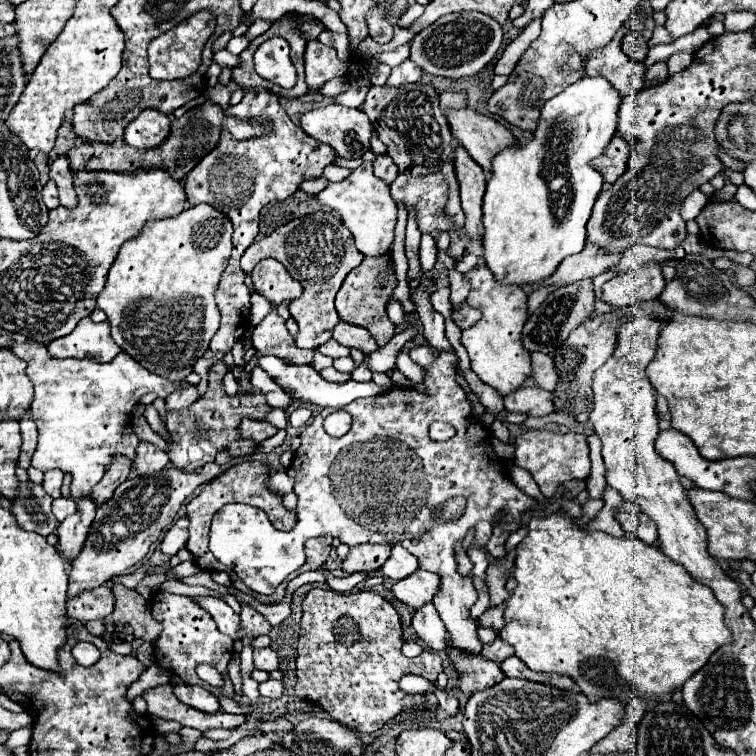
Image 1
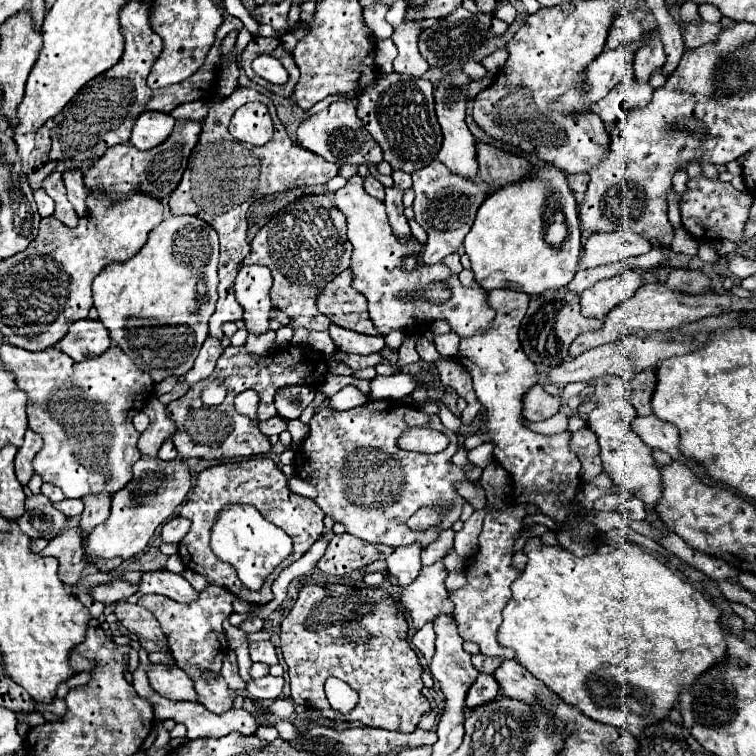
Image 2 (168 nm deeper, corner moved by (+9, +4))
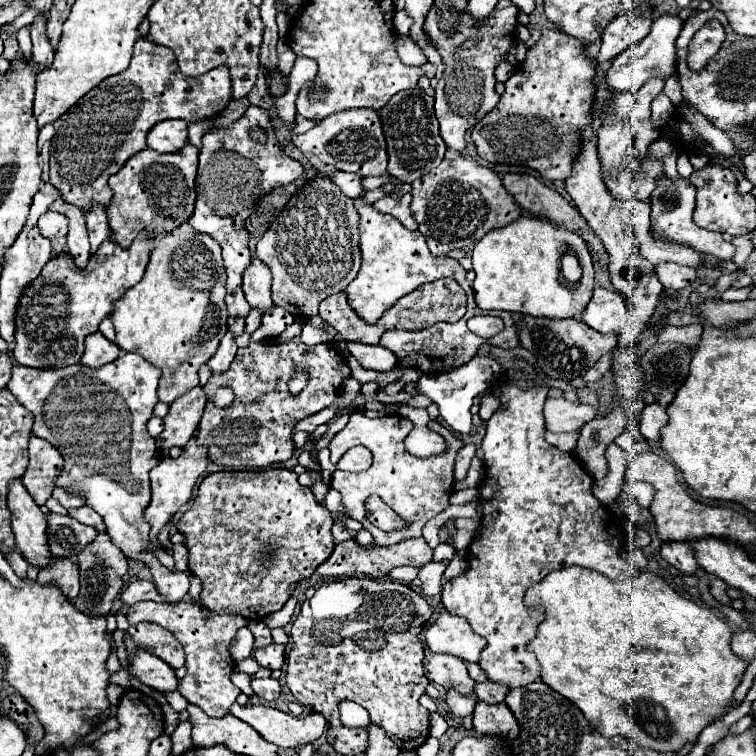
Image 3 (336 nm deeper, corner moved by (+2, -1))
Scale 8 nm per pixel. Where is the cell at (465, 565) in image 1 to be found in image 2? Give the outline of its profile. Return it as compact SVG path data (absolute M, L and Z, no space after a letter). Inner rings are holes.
M449 528L449 530L441 530L439 532L439 536L437 536L437 540L433 542L433 544L429 544L423 552L421 552L421 560L423 560L423 564L427 566L427 564L433 564L433 562L437 562L437 560L441 560L451 548L453 548L453 530Z

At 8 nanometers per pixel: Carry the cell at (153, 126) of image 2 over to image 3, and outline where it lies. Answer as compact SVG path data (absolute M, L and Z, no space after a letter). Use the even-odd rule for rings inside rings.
M160 121L150 129L146 143L158 153L176 153L188 141L186 127L186 121Z

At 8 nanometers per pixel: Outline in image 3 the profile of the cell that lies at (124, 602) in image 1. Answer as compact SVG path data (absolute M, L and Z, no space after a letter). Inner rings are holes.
M140 623L140 625L130 625L128 635L132 641L140 647L146 649L148 653L164 659L172 669L178 669L184 665L184 651L182 645L176 641L176 637L166 631L164 627L156 623Z

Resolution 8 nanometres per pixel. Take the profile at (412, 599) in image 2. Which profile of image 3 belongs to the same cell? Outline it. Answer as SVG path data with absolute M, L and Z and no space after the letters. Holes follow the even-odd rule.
M434 597L434 601L438 603L438 615L436 621L428 625L424 631L426 645L430 647L430 651L452 653L462 661L478 661L480 651L486 645L486 639L476 635L470 629L468 621L464 621L464 617L456 617L448 613L442 607L440 597Z

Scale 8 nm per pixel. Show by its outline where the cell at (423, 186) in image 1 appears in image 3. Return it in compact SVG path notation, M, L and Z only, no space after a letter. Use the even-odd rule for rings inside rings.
M462 155L444 159L436 169L412 183L410 209L420 225L418 231L426 237L434 257L446 257L452 249L474 247L484 233L508 225L522 213L510 193L502 187L498 173Z

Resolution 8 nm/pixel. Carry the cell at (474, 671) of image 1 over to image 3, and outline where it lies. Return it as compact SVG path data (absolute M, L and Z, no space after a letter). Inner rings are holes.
M478 701L474 709L474 731L478 735L498 733L502 737L508 737L512 745L518 745L518 721L506 703Z

